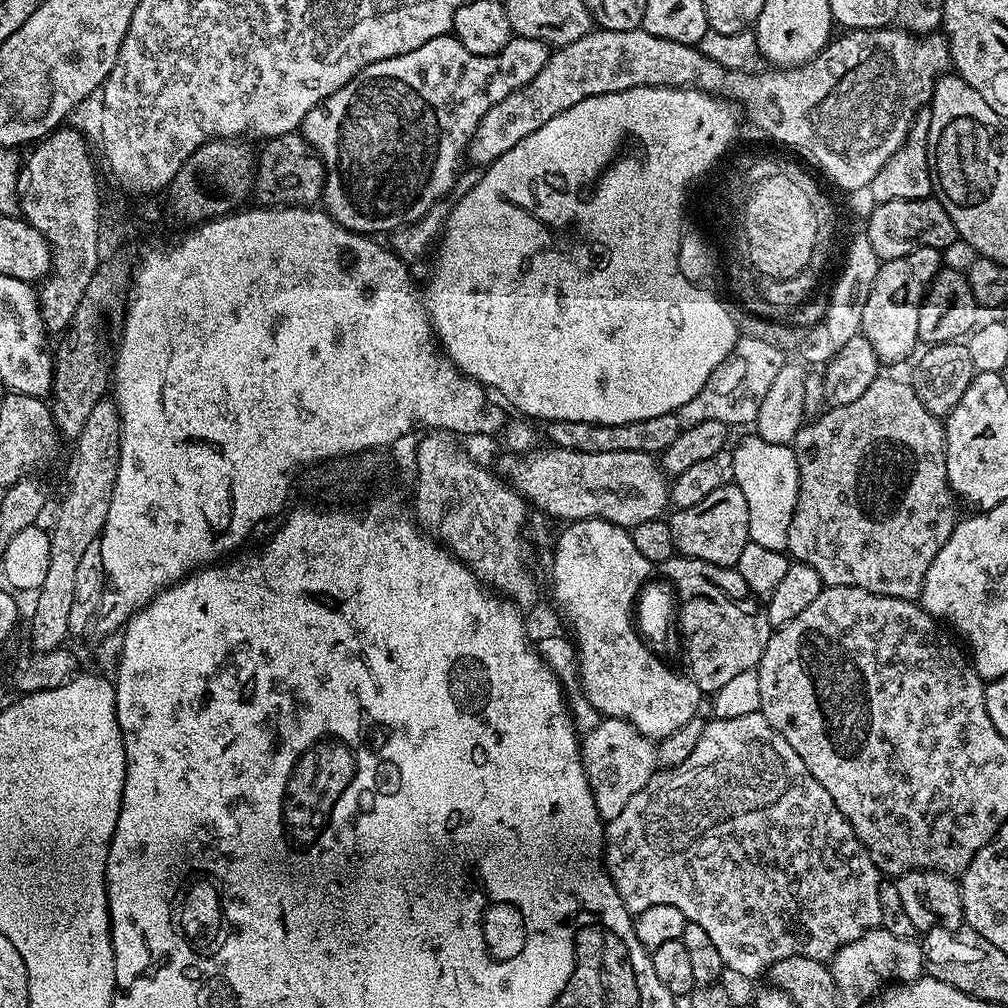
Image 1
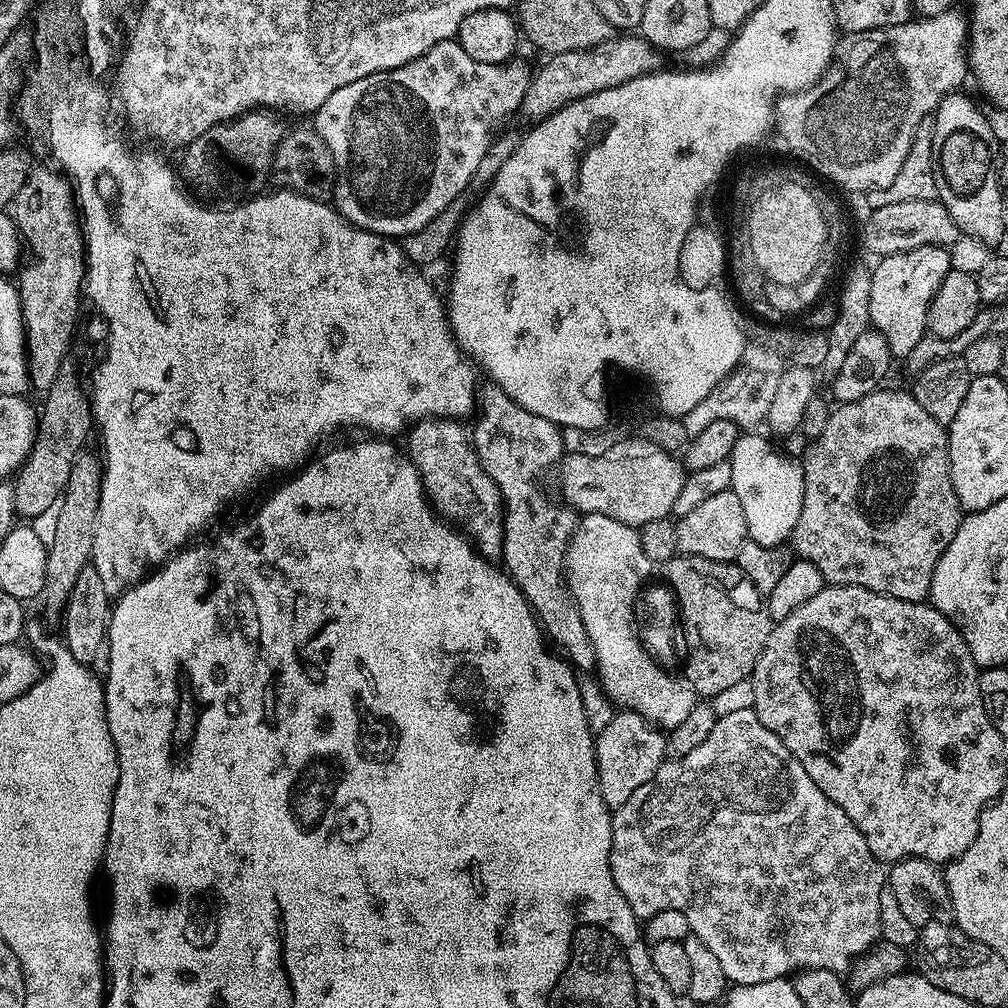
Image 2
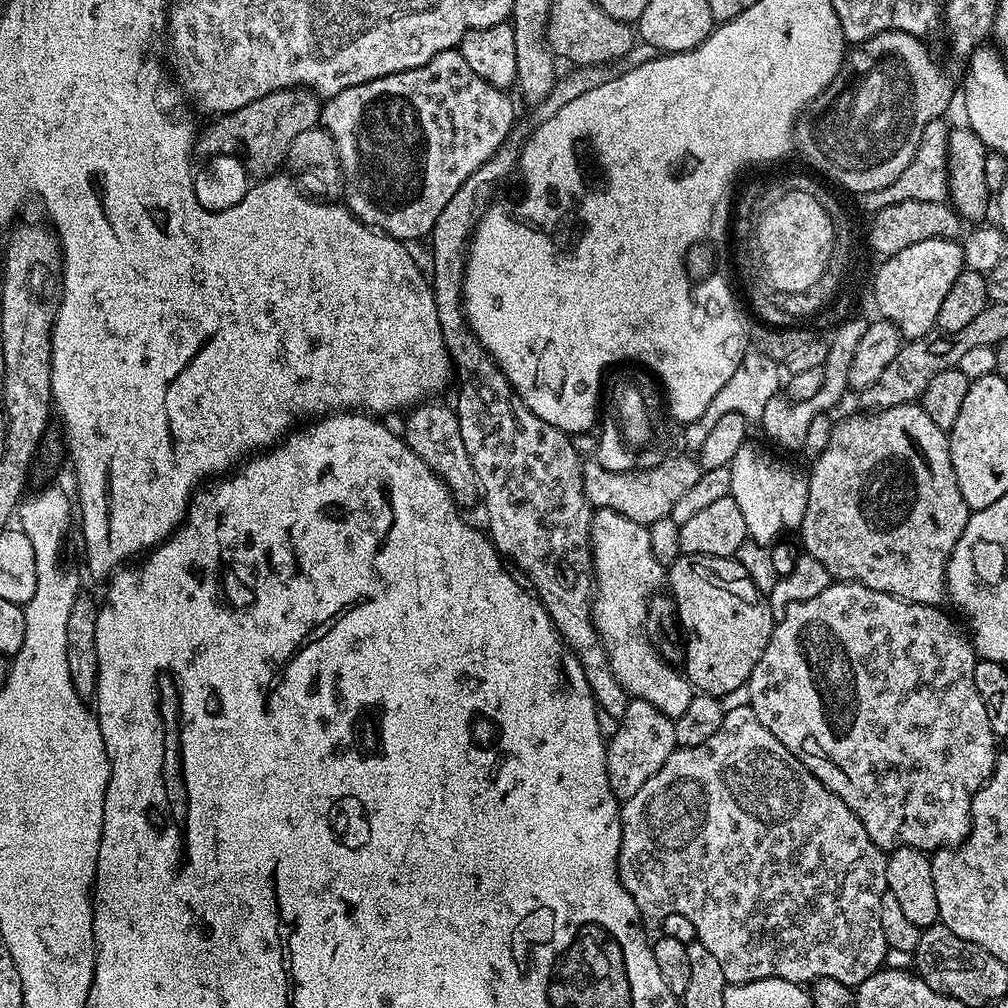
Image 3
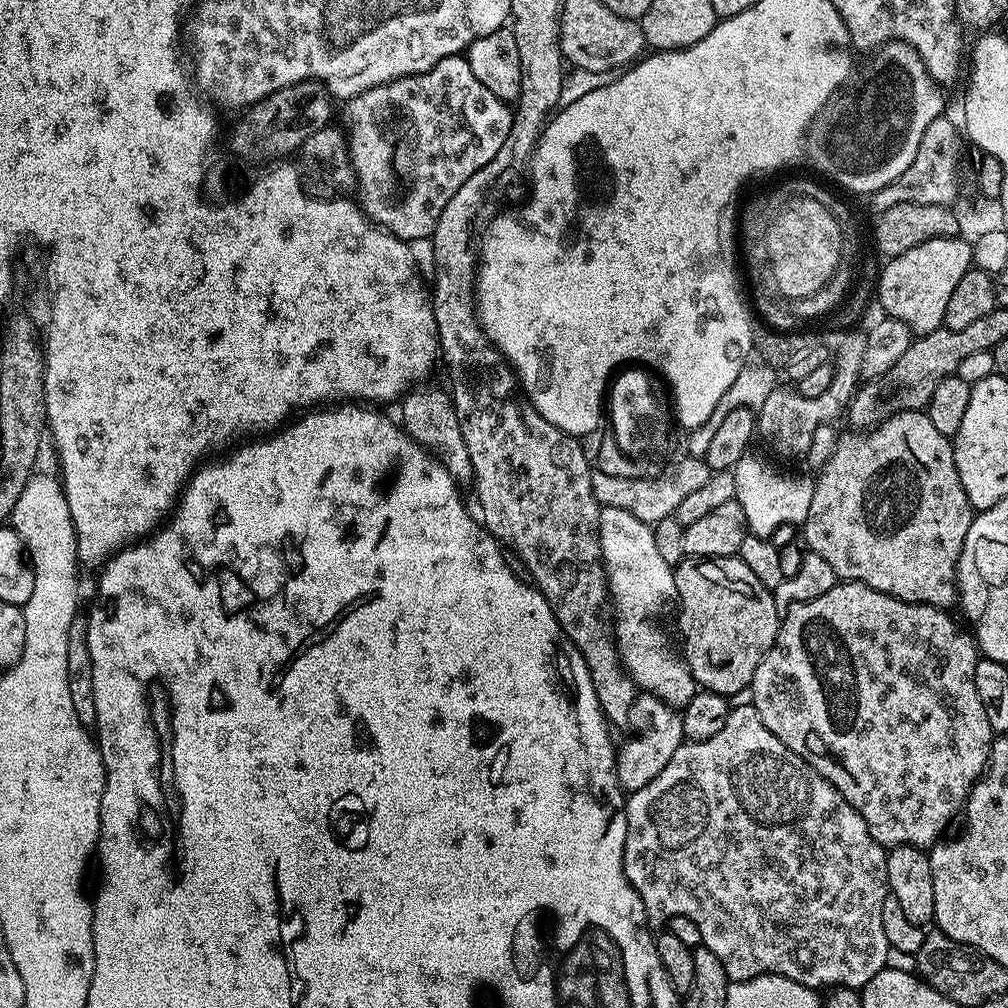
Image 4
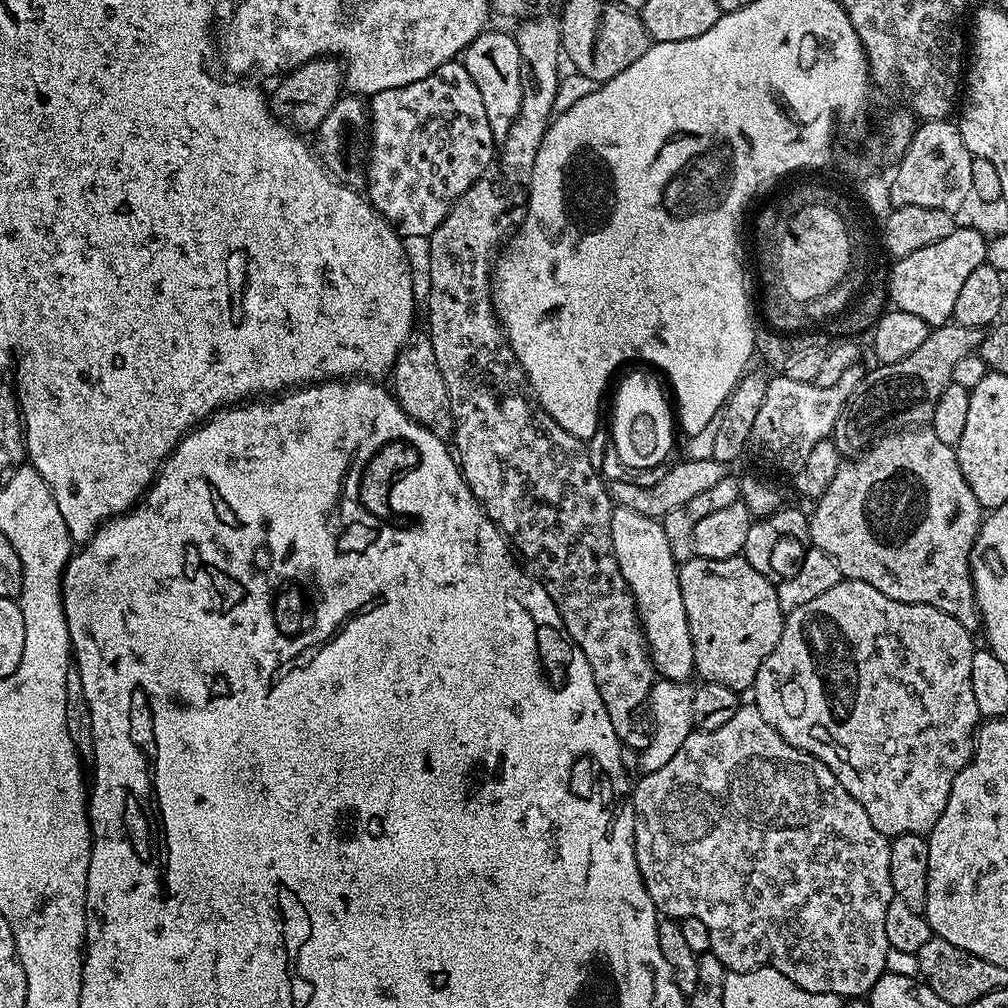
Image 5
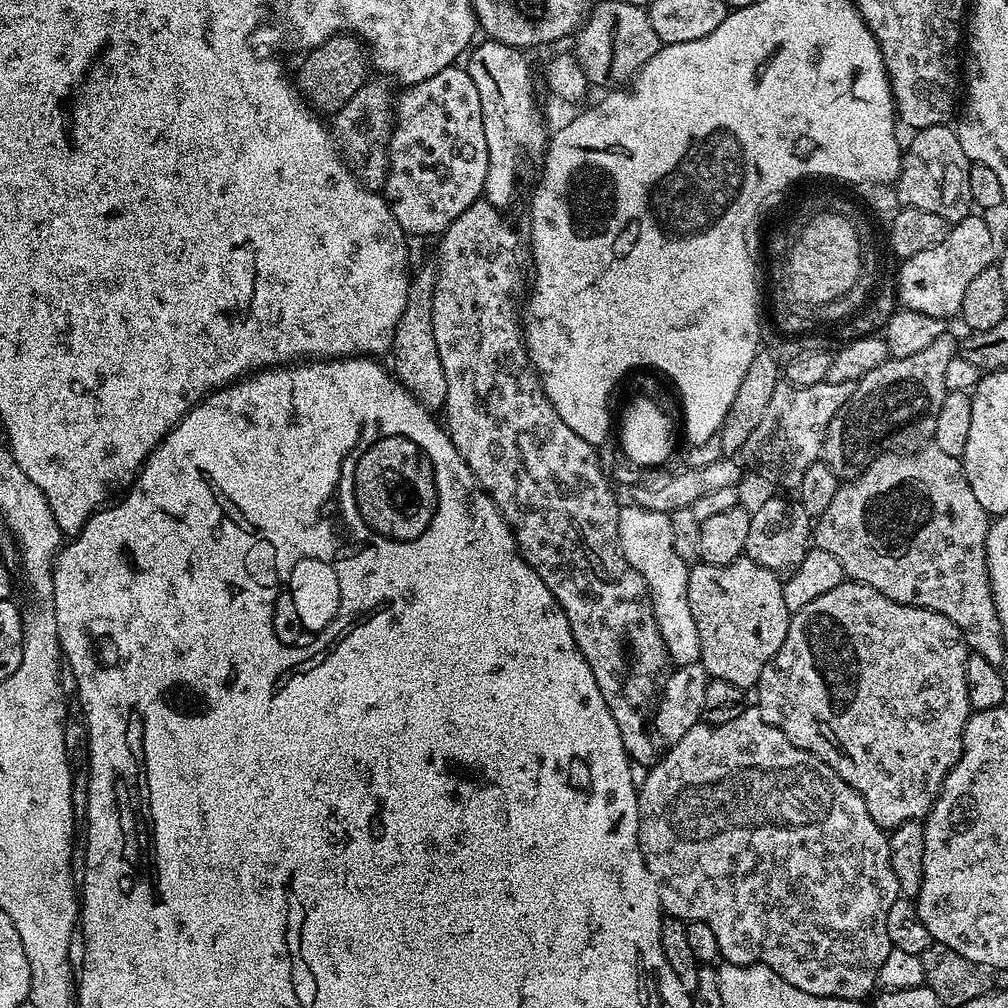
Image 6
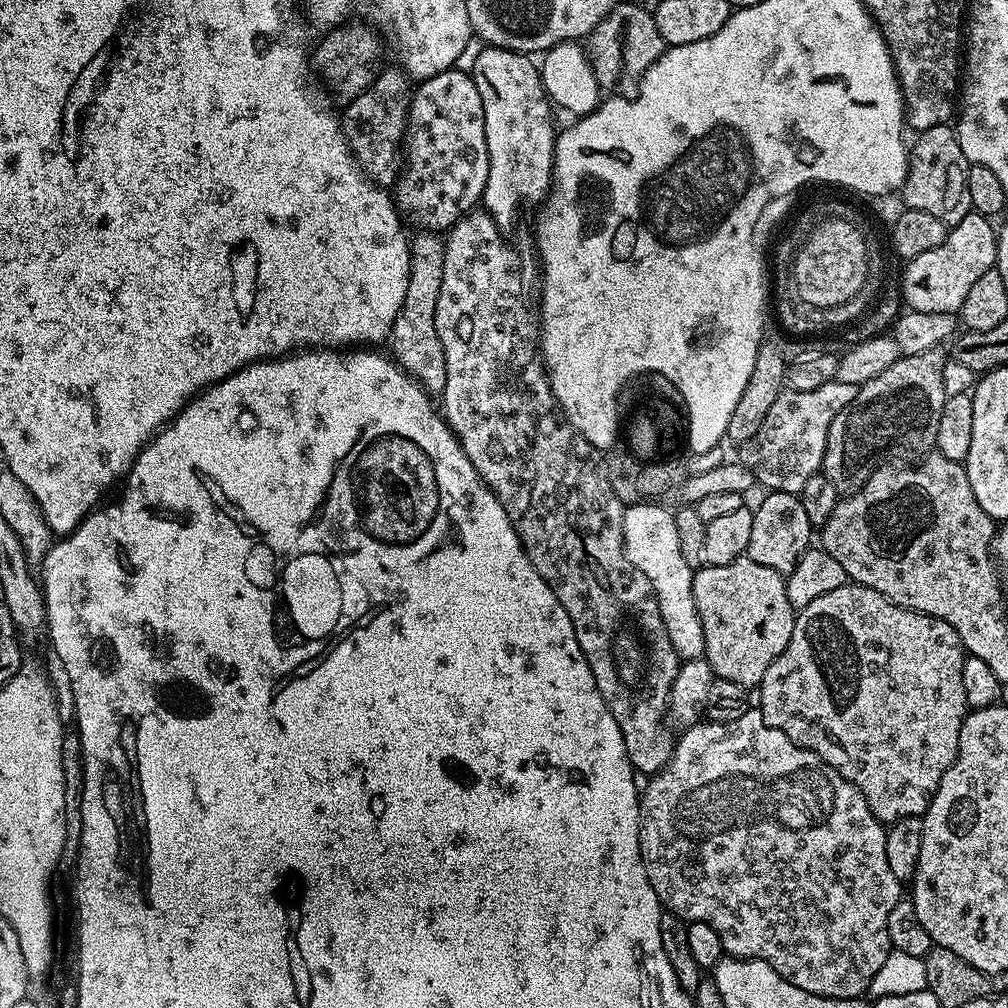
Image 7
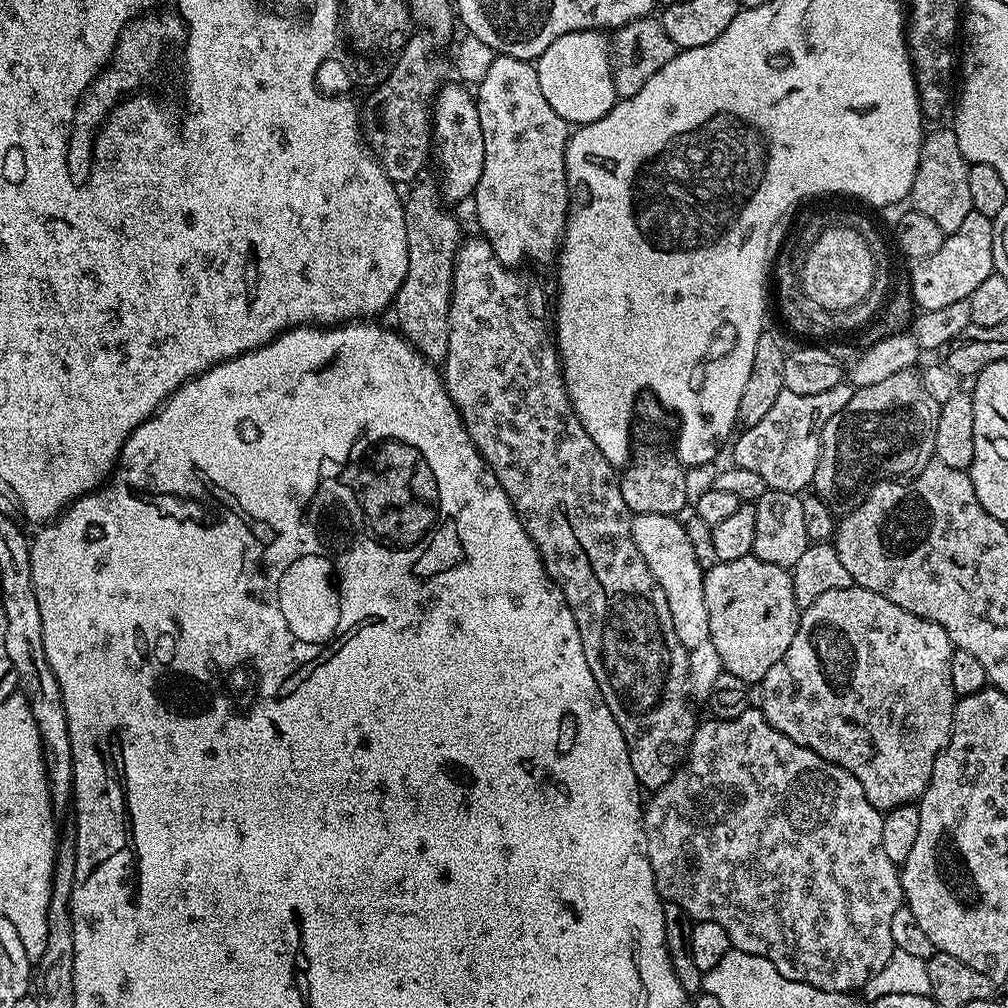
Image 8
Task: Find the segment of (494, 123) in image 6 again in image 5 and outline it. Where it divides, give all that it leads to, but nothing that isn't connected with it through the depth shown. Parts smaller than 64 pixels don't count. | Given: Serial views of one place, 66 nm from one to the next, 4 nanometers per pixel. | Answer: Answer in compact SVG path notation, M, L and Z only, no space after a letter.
M485 30L474 38L474 42L470 42L462 53L462 63L466 71L470 74L470 78L474 78L474 86L478 86L478 90L482 94L482 103L486 105L486 114L490 122L490 130L493 136L503 138L507 135L512 126L512 120L520 115L520 107L522 106L522 81L524 79L524 69L520 66L520 51L518 50L518 42L515 35L509 32L492 32L493 30Z

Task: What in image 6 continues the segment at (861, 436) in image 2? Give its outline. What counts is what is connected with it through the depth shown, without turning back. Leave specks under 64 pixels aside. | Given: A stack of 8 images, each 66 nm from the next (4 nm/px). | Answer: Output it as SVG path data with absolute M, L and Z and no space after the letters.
M925 446L919 450L886 452L877 460L872 460L865 472L855 476L852 480L841 483L834 498L830 501L830 506L822 515L815 517L816 540L814 540L814 544L815 547L826 550L826 554L834 554L834 558L838 558L838 563L841 564L844 575L849 581L870 586L874 590L878 590L878 594L886 594L886 598L899 604L913 604L919 608L934 610L938 614L950 618L950 622L954 622L954 626L958 626L958 630L962 630L964 641L973 653L986 658L986 662L1000 666L1003 665L1006 642L1002 638L1002 626L998 618L998 610L994 606L992 587L988 581L988 563L984 546L989 523L988 512L982 510L978 498L974 498L974 490L970 490L970 482L966 482L961 457L945 454L943 450L938 450L935 446Z

